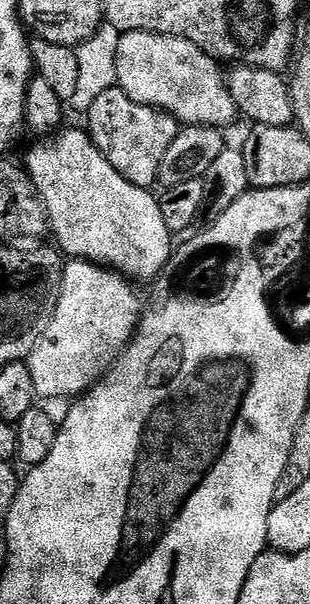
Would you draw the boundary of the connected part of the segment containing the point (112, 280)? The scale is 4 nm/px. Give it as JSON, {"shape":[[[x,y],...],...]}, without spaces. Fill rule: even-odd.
{"shape":[[[87,259],[65,262],[54,317],[50,317],[50,325],[46,325],[42,337],[38,337],[38,345],[34,345],[26,360],[30,377],[34,377],[34,389],[40,399],[66,397],[75,400],[84,392],[92,390],[112,370],[140,326],[142,303],[140,307],[140,295],[132,286],[134,283],[129,276],[113,271],[110,267],[89,263]]]}

